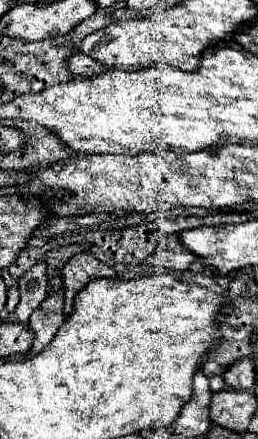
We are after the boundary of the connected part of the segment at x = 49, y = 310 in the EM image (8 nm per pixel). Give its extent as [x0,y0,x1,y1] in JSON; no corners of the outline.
[28,287,66,355]

